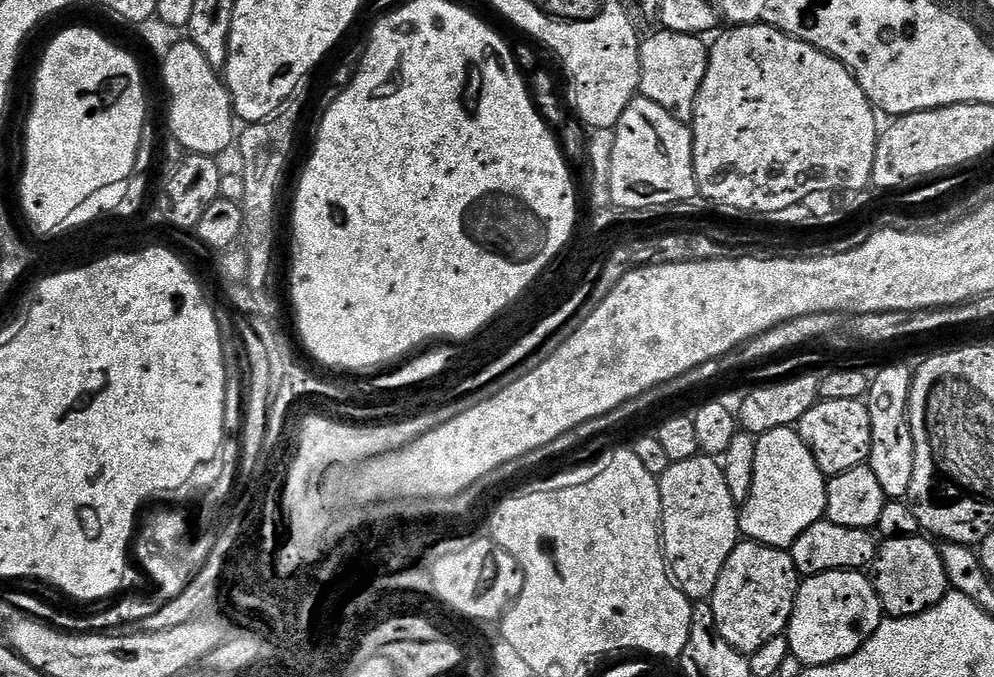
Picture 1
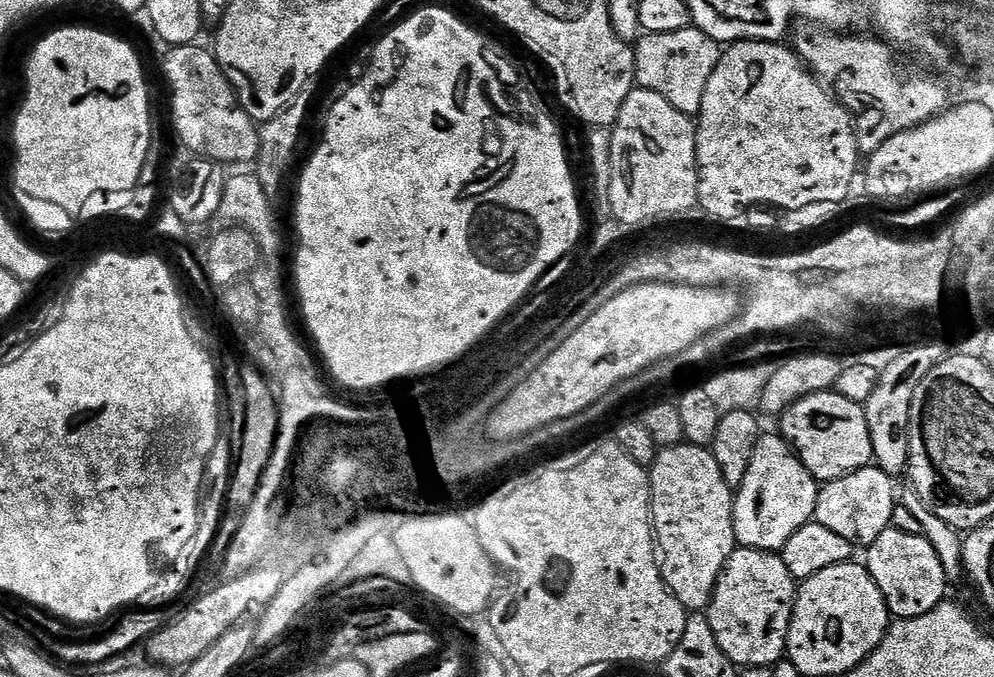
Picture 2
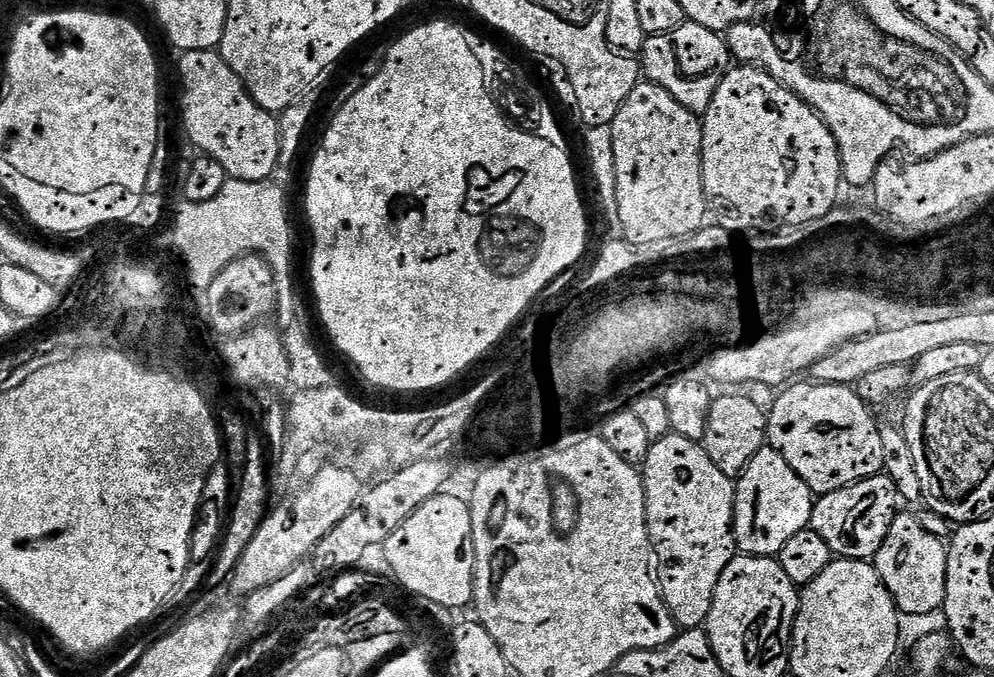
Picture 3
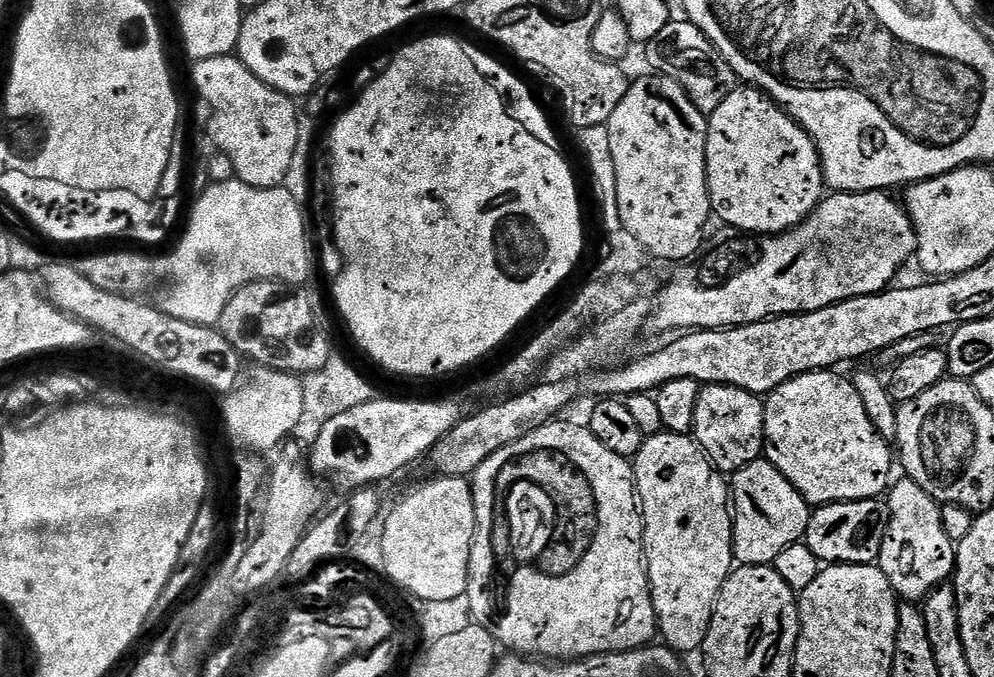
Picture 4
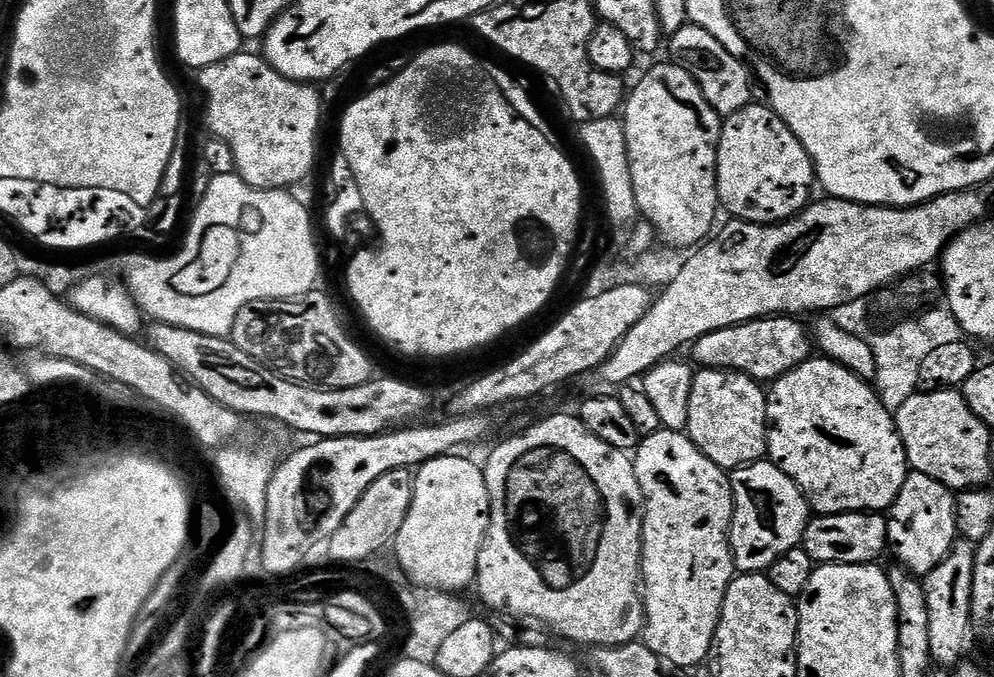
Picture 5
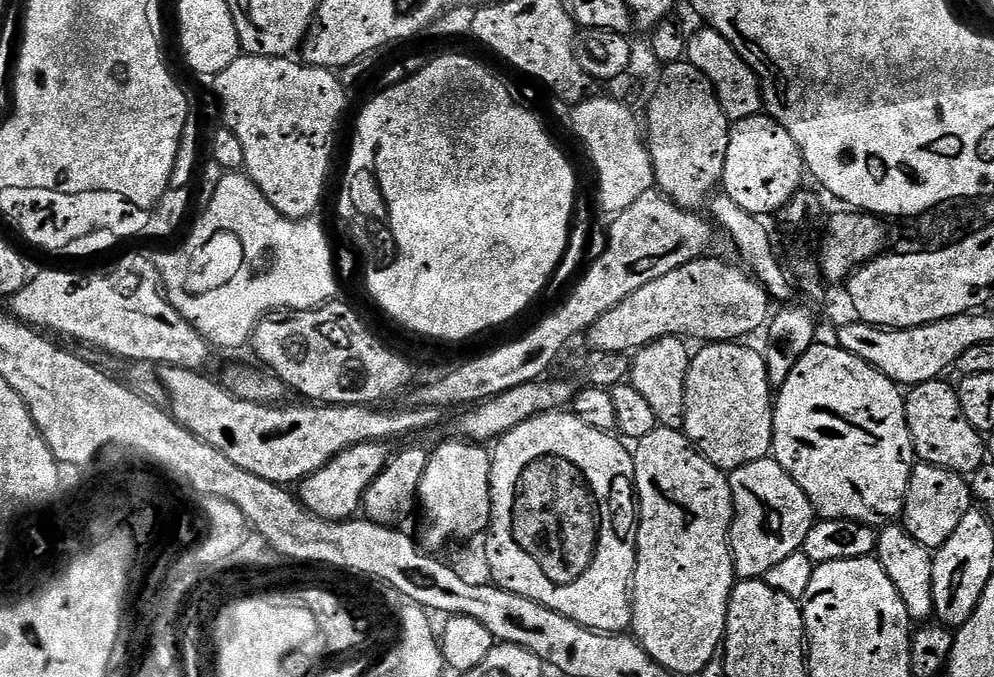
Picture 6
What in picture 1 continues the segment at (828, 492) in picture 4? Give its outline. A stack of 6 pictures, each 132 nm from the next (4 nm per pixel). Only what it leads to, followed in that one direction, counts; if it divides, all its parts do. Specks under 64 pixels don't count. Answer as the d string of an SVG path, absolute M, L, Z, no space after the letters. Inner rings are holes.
M863 399L843 400L842 402L820 400L800 419L798 431L808 449L814 454L814 458L820 469L823 470L825 477L828 478L865 463L870 454L870 414L867 403Z

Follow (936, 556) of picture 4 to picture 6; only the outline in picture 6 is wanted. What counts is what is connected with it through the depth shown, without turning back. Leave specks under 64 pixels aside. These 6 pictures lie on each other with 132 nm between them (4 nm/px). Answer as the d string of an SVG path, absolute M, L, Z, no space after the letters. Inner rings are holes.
M917 463L904 495L902 527L922 546L930 550L942 547L946 538L958 530L958 522L973 511L974 501L969 481L961 473L951 472L934 464Z

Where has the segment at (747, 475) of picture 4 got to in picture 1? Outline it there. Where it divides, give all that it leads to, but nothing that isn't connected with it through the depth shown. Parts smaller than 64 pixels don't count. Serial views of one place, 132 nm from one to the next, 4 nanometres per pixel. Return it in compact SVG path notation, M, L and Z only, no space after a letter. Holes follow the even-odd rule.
M795 427L770 430L758 437L754 450L754 482L750 486L750 494L739 509L740 530L749 540L757 544L769 544L772 548L791 549L792 544L810 526L826 516L826 490L828 480L812 451L800 437Z

